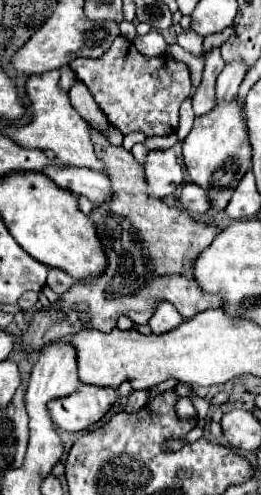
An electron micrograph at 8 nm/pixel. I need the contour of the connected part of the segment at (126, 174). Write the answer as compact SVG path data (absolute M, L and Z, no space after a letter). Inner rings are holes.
M92 125L90 137L96 155L104 161L104 173L112 185L110 199L90 213L108 265L106 271L102 271L102 275L96 279L74 283L66 293L58 297L58 303L50 303L50 307L44 307L32 315L32 321L22 335L24 357L40 351L46 343L56 343L62 339L68 341L72 335L88 327L110 331L120 315L130 317L138 325L148 323L156 301L166 300L172 303L184 319L190 319L206 309L216 309L220 305L220 299L216 295L204 295L198 289L192 273L192 261L212 243L216 227L194 221L186 211L168 207L162 199L152 199L146 193L142 167L132 157L132 153L122 145L112 145L104 131ZM118 237L138 237L138 265L134 259L122 257ZM80 303L86 303L88 309L76 311L74 307ZM82 315L88 315L88 321L80 321Z

